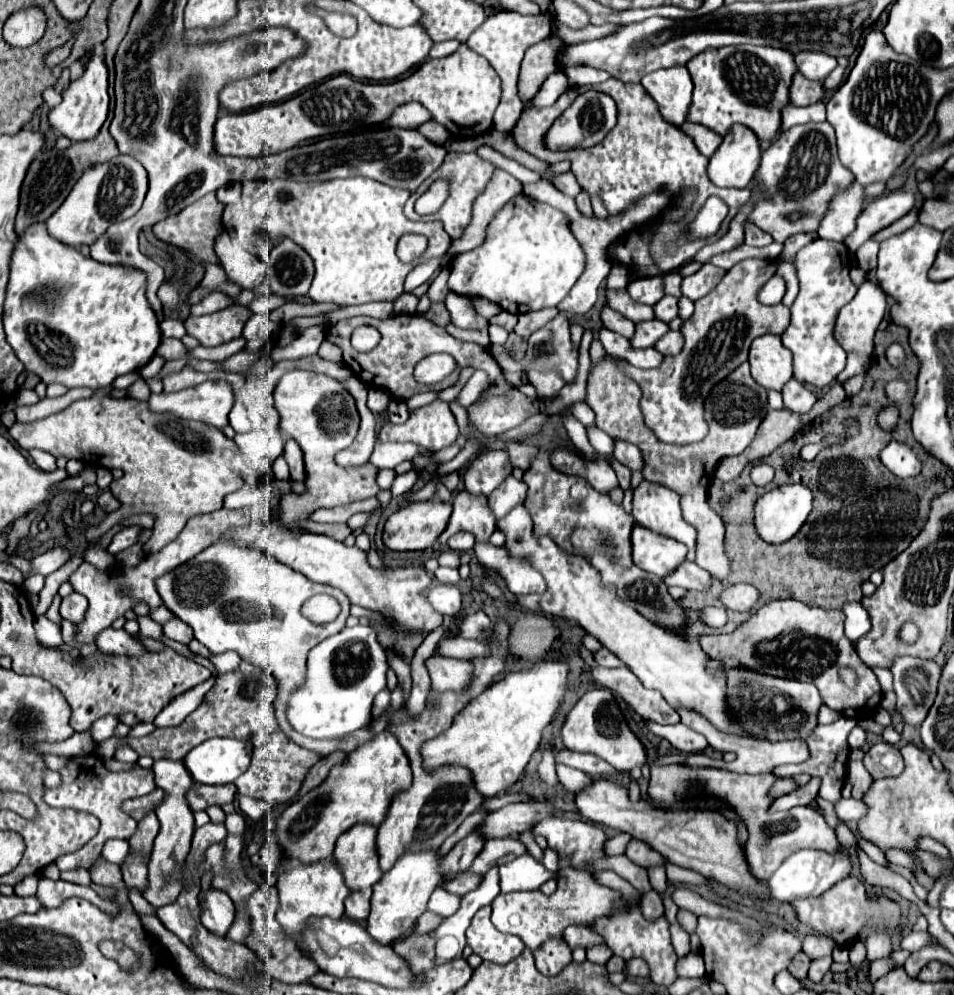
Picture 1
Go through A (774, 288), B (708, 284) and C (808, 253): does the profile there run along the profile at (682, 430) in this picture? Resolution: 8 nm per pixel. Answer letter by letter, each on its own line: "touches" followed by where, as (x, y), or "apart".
A: touches (760, 290)
B: touches (712, 289)
C: touches (788, 322)

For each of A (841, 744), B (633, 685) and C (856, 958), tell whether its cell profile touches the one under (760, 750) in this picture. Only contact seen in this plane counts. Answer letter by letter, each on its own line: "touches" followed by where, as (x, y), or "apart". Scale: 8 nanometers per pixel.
A: touches (796, 762)
B: touches (679, 716)
C: apart

